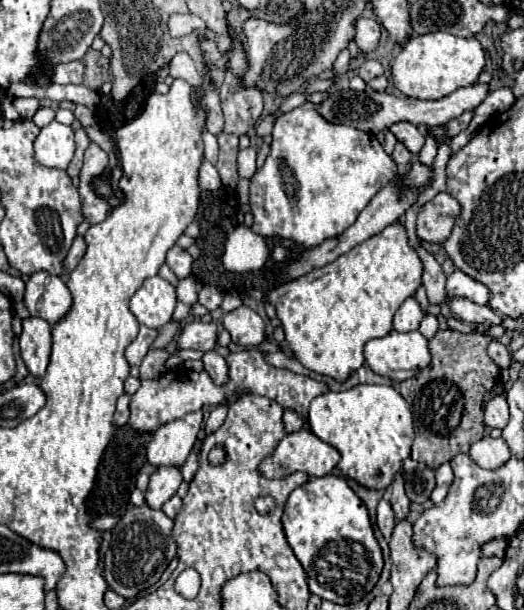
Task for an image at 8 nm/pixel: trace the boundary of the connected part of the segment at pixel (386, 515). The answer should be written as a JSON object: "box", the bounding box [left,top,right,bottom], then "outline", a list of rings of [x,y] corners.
{"box":[377,499,395,539],"outline":[[[381,499],[379,501],[379,507],[377,507],[377,525],[383,533],[385,539],[391,537],[393,533],[393,527],[395,527],[395,515],[393,515],[393,509],[391,509],[391,503],[387,499]]]}

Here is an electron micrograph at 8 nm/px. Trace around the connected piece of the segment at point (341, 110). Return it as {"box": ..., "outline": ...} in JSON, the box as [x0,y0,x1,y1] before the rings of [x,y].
{"box":[317,83,489,135],"outline":[[[481,83],[457,89],[455,93],[447,95],[443,99],[437,99],[437,101],[421,101],[421,99],[409,99],[409,97],[399,99],[399,97],[389,95],[389,93],[377,93],[373,89],[367,89],[361,93],[357,93],[353,89],[341,89],[341,91],[331,91],[329,97],[319,103],[317,111],[325,121],[329,121],[333,125],[349,125],[349,127],[377,135],[379,131],[389,129],[391,125],[401,123],[401,121],[409,121],[417,127],[421,127],[421,125],[427,125],[427,127],[445,125],[447,121],[459,117],[461,113],[473,111],[487,97],[487,93],[489,93],[489,87],[481,85]]]}

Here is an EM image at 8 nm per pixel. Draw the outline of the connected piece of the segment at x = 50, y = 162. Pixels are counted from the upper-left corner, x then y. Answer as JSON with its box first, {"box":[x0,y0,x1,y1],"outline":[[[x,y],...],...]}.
{"box":[35,121,75,169],"outline":[[[51,121],[35,139],[35,159],[45,167],[67,169],[69,161],[75,153],[73,129],[69,125],[61,125]]]}

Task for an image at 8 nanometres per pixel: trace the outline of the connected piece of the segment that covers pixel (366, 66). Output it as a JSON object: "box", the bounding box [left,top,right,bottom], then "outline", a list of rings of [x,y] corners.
{"box":[359,59,383,83],"outline":[[[367,59],[361,67],[359,67],[359,77],[367,83],[369,79],[373,79],[373,77],[377,77],[377,75],[383,75],[383,67],[381,67],[381,63],[379,61],[375,61],[375,59]]]}

